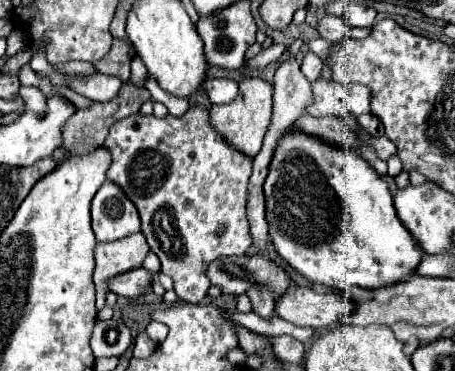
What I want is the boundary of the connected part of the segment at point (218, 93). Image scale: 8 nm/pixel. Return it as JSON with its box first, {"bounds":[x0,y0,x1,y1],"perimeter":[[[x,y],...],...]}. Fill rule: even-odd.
{"bounds":[205,78,239,104],"perimeter":[[[217,78],[217,80],[207,80],[205,82],[207,96],[211,104],[229,104],[235,100],[239,92],[239,82],[229,80],[229,78]]]}

